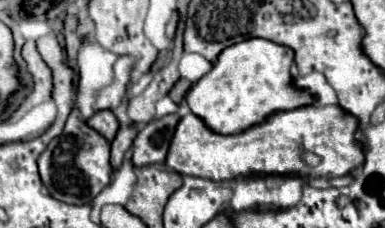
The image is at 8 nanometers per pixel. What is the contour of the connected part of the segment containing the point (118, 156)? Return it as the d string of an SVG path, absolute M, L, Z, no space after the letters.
M128 124L128 126L122 126L118 130L118 134L116 134L114 142L112 142L112 158L110 158L110 162L112 162L114 168L120 168L122 160L124 160L124 154L132 146L132 140L134 140L136 132L138 132L136 124Z

